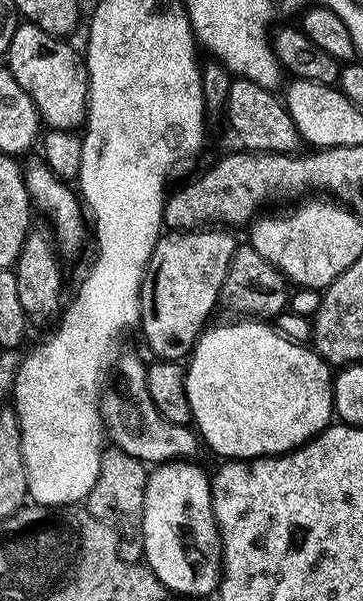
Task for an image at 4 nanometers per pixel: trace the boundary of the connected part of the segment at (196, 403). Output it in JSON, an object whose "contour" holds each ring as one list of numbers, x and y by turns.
{"contour":[[230,320,223,326,211,325,203,329,198,335,198,341,194,343,194,349,188,355,185,363,186,372,186,395,190,405,190,417,201,441,206,442,221,457,226,460,249,460,252,458,273,458,276,454,289,454,292,450,297,450,306,442,311,442,322,430,331,425,335,417,334,412,334,380,332,377,332,367,317,354,309,345,294,342,291,338,285,338,281,329,274,330,269,321,266,320]]}

